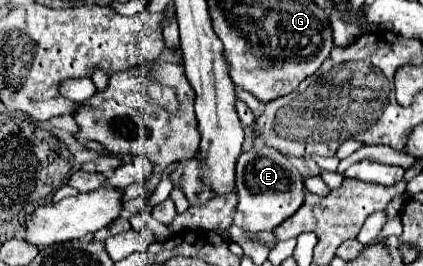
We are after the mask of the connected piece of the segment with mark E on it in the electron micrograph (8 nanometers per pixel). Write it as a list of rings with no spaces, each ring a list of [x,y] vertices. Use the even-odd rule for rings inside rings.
[[[252,147],[236,161],[236,189],[238,209],[234,213],[234,225],[244,231],[270,231],[290,215],[294,215],[304,203],[304,177],[292,165],[286,155],[280,155],[274,147]]]

